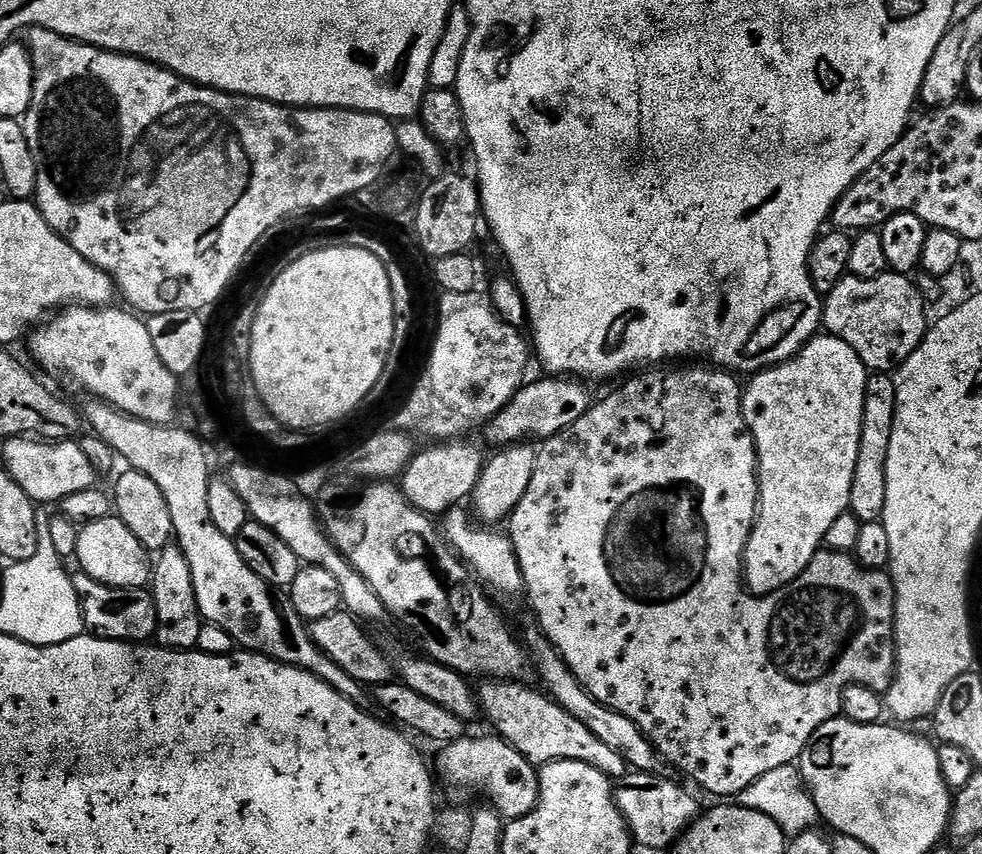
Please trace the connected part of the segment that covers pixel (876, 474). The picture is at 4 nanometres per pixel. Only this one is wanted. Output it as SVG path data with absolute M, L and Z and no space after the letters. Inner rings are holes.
M873 372L866 382L866 402L862 410L862 438L858 446L858 462L854 466L854 482L850 486L851 512L861 524L883 521L886 510L886 454L890 454L890 434L894 430L896 382L889 373Z

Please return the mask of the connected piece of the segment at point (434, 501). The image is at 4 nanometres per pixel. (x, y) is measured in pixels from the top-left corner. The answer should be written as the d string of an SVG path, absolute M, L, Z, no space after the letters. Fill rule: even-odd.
M436 442L425 452L417 451L402 473L404 497L429 518L439 517L451 508L463 505L476 488L486 463L485 453L464 442Z

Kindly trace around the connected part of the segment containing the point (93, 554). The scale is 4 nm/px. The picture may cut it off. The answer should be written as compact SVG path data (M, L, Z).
M115 514L98 518L98 522L90 522L80 528L74 560L80 563L79 571L90 574L90 578L106 586L148 588L153 579L153 557L142 546L142 542L134 538L126 522L122 522Z

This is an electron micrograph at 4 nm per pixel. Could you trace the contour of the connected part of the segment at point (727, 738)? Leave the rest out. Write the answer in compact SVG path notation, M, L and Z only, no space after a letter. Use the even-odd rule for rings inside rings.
M664 366L659 370L644 370L639 374L633 375L633 380L625 379L617 392L609 394L605 400L597 399L578 422L574 422L566 430L554 434L549 440L543 441L539 445L536 454L536 465L534 466L534 478L530 478L530 486L526 494L522 494L522 502L508 517L506 521L506 535L512 541L518 566L522 570L524 579L524 592L528 600L532 603L532 608L536 611L536 620L539 631L552 644L552 647L560 653L560 657L566 662L566 666L574 674L574 678L585 688L591 696L602 706L630 718L634 726L638 726L641 734L648 739L664 759L665 765L677 768L684 776L689 776L700 788L705 788L712 796L724 796L720 798L736 798L746 786L750 786L762 774L770 774L770 770L778 770L778 766L796 764L799 761L802 750L810 742L812 735L826 722L837 719L841 715L840 699L844 693L844 688L851 684L861 684L870 686L870 690L881 694L887 693L888 687L896 679L896 634L894 631L894 621L896 618L896 592L892 589L892 578L887 571L875 572L869 568L864 568L847 552L834 552L831 550L821 550L806 566L806 570L794 582L790 582L782 590L772 592L769 596L753 596L746 590L746 585L742 579L744 570L744 551L746 542L752 533L752 524L756 521L756 506L760 502L760 482L758 479L758 469L756 467L756 443L752 441L752 431L748 429L748 423L744 417L744 394L742 384L739 384L737 377L733 373L715 366L700 366L704 368L676 368L680 366Z

